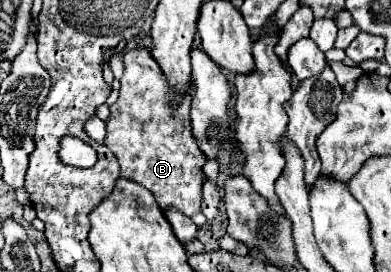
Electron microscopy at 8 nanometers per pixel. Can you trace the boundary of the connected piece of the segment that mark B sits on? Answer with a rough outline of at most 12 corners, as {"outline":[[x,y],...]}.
{"outline":[[129,50],[105,146],[161,208],[201,210],[189,96]]}

